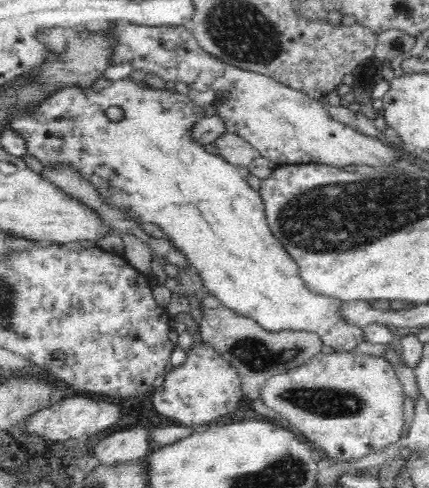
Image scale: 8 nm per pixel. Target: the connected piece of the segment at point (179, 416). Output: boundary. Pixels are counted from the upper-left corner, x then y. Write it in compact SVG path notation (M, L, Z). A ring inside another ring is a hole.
M202 342L192 345L184 364L170 367L166 371L165 381L162 386L154 388L152 400L156 412L166 418L176 420L184 426L208 425L237 410L237 405L241 404L240 398L244 396L240 385L241 381L234 367L208 343Z

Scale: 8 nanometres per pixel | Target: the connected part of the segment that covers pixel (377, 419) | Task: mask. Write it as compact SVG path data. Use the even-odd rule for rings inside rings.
M320 352L300 366L274 375L262 386L260 399L294 426L320 454L348 465L402 440L405 392L385 356Z

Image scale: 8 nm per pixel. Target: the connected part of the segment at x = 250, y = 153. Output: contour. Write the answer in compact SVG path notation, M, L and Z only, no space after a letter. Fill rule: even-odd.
M232 132L224 133L215 142L218 154L222 155L230 164L246 167L261 154L244 138Z

